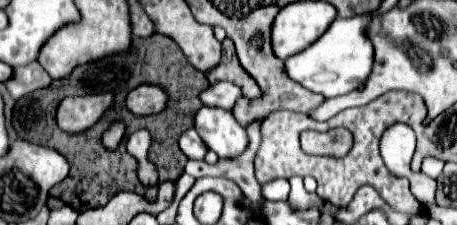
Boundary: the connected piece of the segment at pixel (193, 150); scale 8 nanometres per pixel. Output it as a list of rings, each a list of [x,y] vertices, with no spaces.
[[[191,128],[191,130],[185,130],[185,132],[179,136],[177,142],[179,142],[181,152],[183,152],[187,158],[195,158],[195,160],[203,160],[203,158],[205,158],[207,148],[205,148],[205,144],[199,140],[197,132],[193,132],[193,128]]]

